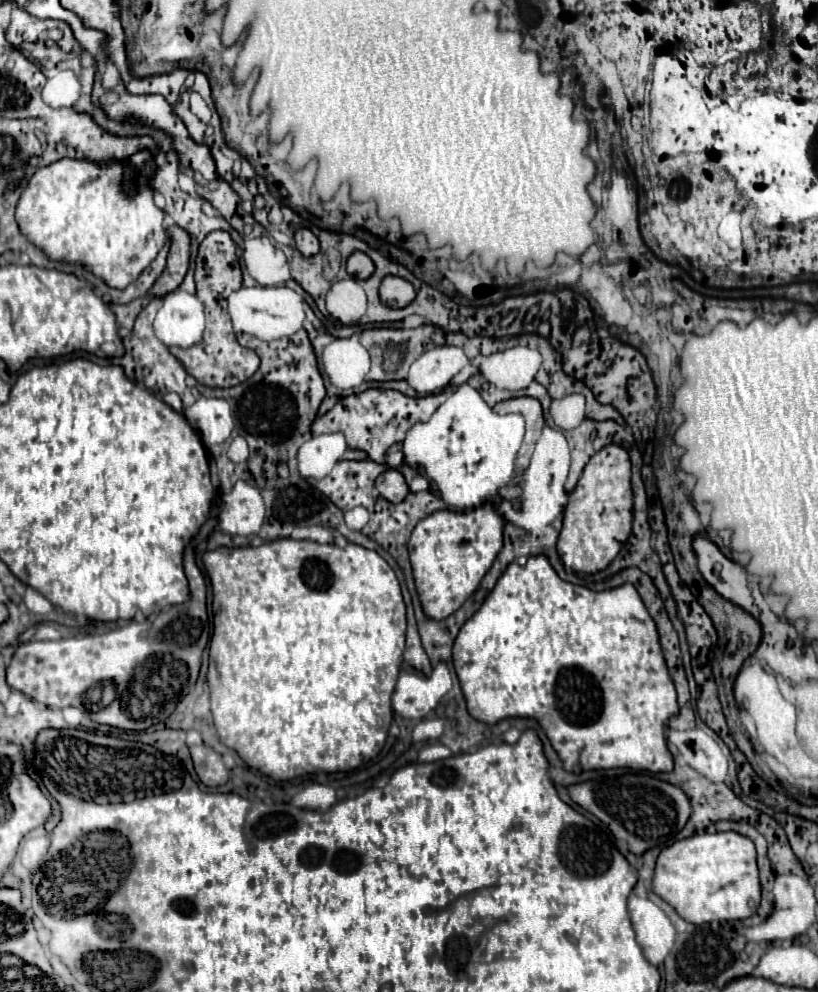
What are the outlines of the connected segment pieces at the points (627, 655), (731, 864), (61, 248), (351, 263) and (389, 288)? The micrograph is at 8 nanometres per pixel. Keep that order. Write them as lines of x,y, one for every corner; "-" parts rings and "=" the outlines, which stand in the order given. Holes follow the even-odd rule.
529,556
523,566
519,562
511,562
507,570
501,574
501,578
497,580
493,592
483,602
483,606
459,630
459,636
455,638
455,646
453,646
453,665
461,682
463,696
467,700
467,710
473,718
485,724
497,724
505,718
531,718
533,716
545,730
549,742
557,750
559,758
563,760
563,768
567,772
579,774
581,770
631,768
631,770
645,770
645,772
657,774
657,772
673,770
673,756
667,748
665,730
669,726
669,720
679,714
677,692
669,676
663,652
661,652
659,632
655,628
655,622
651,620
647,608
643,608
643,602
639,600
639,594
635,592
635,588
631,588
631,584
595,592
585,586
575,586
571,582
561,580
551,568
547,556
=
703,832
679,840
659,854
653,888
691,924
749,918
761,904
755,844
737,832
=
139,150
125,160
111,158
99,164
87,158
61,158
49,166
39,168
29,180
15,212
19,228
27,240
43,248
43,252
47,252
47,256
53,260
85,264
111,288
127,288
157,258
159,250
167,244
169,238
167,228
163,226
165,210
153,202
155,190
149,184
155,170
155,156
149,150
-
127,184
135,190
133,194
127,192
=
353,252
349,256
349,260
347,260
347,272
353,278
365,280
365,278
369,278
375,272
375,264
373,264
373,260
365,252
=
385,276
379,294
389,308
405,308
415,300
415,288
399,276

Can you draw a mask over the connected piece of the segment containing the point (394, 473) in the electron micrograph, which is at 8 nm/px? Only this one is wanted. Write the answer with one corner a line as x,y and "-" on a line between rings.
385,470
379,480
375,480
375,486
379,490
379,494
385,500
391,500
393,504
399,504
405,500
405,496
409,494
409,486
405,482
405,476
399,470

